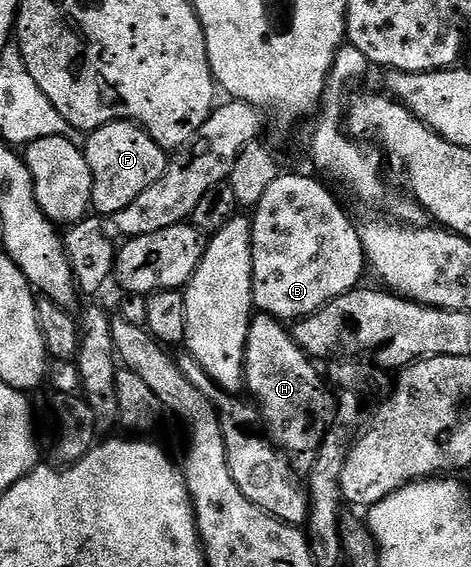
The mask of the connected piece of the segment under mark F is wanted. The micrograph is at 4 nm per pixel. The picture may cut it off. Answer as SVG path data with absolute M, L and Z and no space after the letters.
M115 120L97 128L87 137L83 150L92 175L92 208L100 211L99 215L104 218L126 210L142 190L154 186L154 182L166 174L170 159L166 149L158 146L145 128L131 120Z

